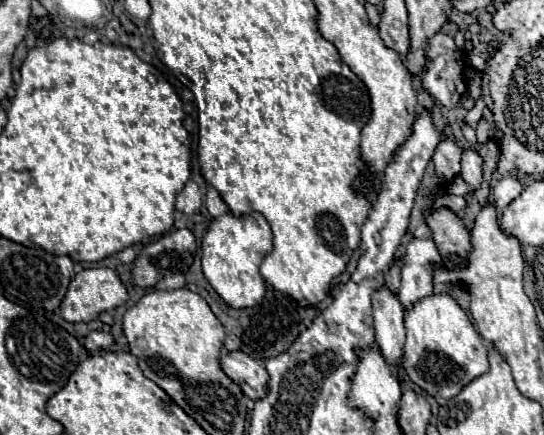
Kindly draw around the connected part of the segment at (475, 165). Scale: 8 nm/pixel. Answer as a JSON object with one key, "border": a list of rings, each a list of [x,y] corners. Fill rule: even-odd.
{"border":[[[473,147],[463,149],[461,173],[459,175],[467,183],[469,193],[475,193],[475,189],[481,187],[481,181],[483,181],[483,157],[477,153],[477,149],[473,149]]]}

